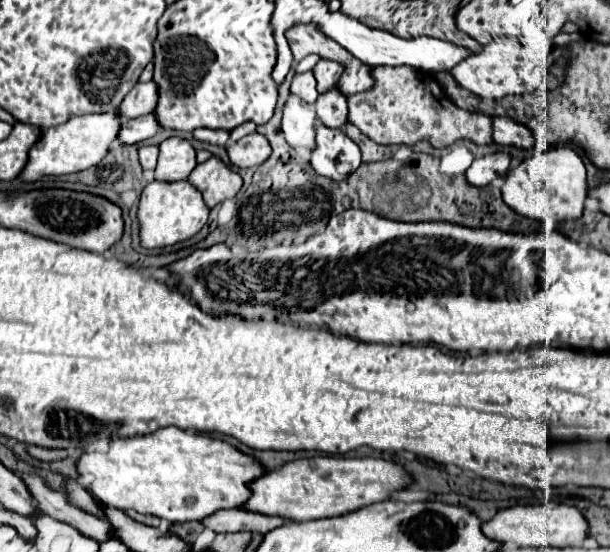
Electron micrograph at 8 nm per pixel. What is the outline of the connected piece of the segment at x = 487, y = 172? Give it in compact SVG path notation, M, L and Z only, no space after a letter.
M497 151L477 157L467 169L467 181L475 187L483 187L491 183L495 177L503 177L509 171L509 165L511 165L511 155L507 151Z

